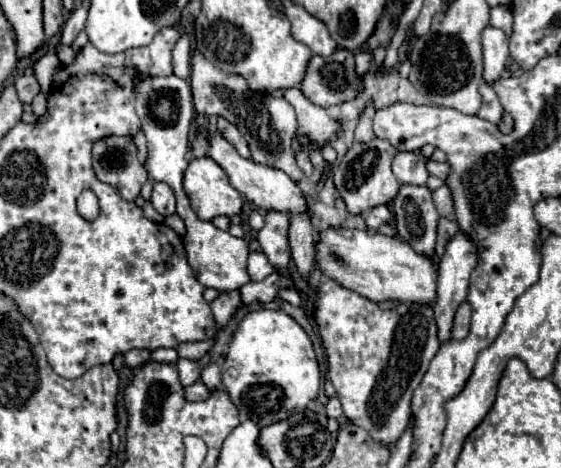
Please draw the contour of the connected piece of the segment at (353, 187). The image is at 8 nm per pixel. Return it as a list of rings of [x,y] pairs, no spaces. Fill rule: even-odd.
[[[373,139],[369,143],[353,143],[345,157],[341,159],[339,167],[333,173],[333,183],[337,185],[347,211],[351,215],[363,215],[365,211],[377,207],[377,205],[387,205],[399,191],[399,181],[395,179],[391,171],[391,161],[397,149],[385,141],[385,139]]]

